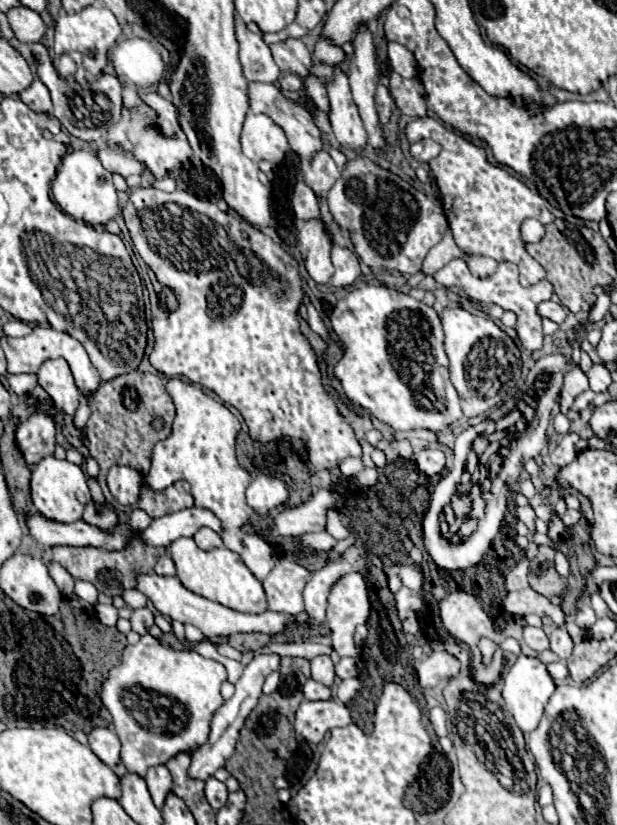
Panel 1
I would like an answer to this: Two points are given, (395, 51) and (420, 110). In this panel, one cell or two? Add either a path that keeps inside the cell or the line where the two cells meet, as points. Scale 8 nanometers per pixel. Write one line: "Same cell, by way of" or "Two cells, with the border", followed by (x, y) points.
Two cells, with the border (391, 71), (397, 72), (398, 74), (400, 74), (400, 76), (403, 76), (404, 78), (413, 78), (418, 76)

